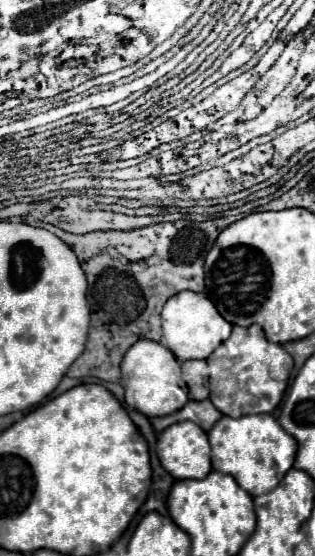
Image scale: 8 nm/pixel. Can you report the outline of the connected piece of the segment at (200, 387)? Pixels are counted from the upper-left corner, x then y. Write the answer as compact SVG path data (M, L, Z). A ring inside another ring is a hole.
M183 361L183 381L189 389L189 399L203 401L209 397L209 375L207 375L207 361Z

